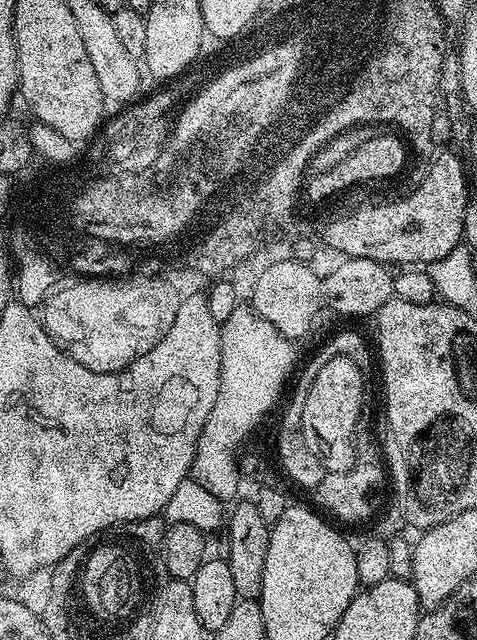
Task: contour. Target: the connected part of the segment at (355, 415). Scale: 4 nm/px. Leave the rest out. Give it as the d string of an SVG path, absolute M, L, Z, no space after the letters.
M337 355L316 373L312 389L304 401L304 441L320 461L323 472L347 471L356 458L358 422L362 419L362 402L366 399L364 373L347 355Z

